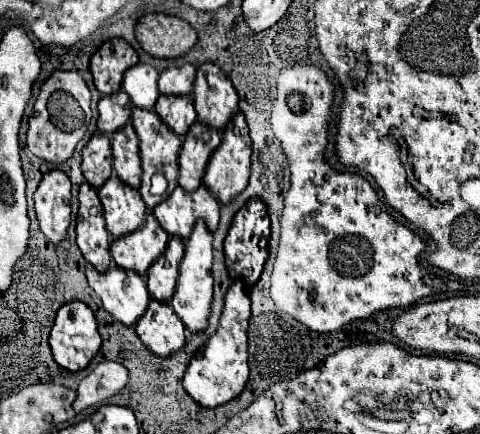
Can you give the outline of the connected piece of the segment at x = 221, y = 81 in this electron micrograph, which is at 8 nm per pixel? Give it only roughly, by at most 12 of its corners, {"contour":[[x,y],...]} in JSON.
{"contour":[[212,62],[196,70],[198,120],[222,130],[238,94]]}

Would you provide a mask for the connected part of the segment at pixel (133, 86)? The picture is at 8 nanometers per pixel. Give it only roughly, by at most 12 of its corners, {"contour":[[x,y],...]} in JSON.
{"contour":[[138,62],[126,70],[122,88],[134,106],[152,110],[158,70]]}

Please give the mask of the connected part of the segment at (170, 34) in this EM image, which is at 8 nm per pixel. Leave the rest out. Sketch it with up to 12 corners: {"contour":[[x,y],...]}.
{"contour":[[146,14],[136,40],[158,58],[176,58],[196,42],[182,18]]}

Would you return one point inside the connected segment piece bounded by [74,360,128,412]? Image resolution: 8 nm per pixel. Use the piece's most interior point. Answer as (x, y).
(108, 378)

